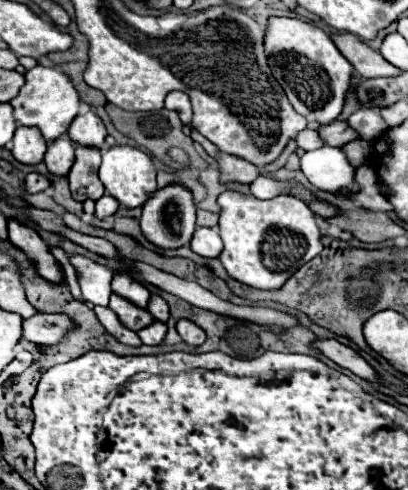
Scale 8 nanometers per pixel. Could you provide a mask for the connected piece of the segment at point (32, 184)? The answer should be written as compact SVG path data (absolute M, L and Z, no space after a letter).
M32 171L32 173L28 173L28 175L26 175L26 191L28 191L28 193L44 191L44 189L48 189L48 185L50 185L48 177L40 175L38 171Z

